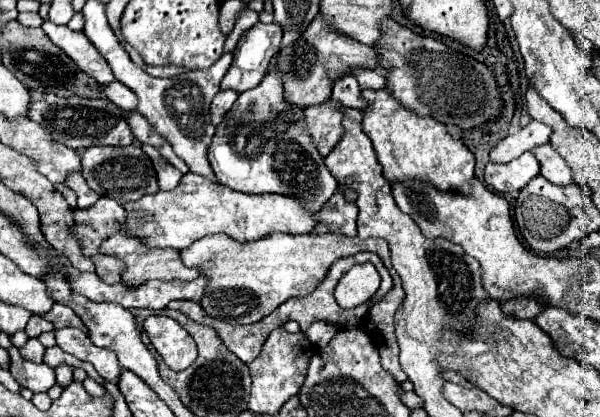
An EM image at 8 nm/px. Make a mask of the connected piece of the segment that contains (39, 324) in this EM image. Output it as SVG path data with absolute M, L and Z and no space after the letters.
M31 316L31 320L27 322L27 326L25 326L25 334L29 336L29 338L37 338L39 334L43 334L43 332L53 332L55 330L55 326L51 324L51 322L47 322L47 320L43 320L41 316Z

